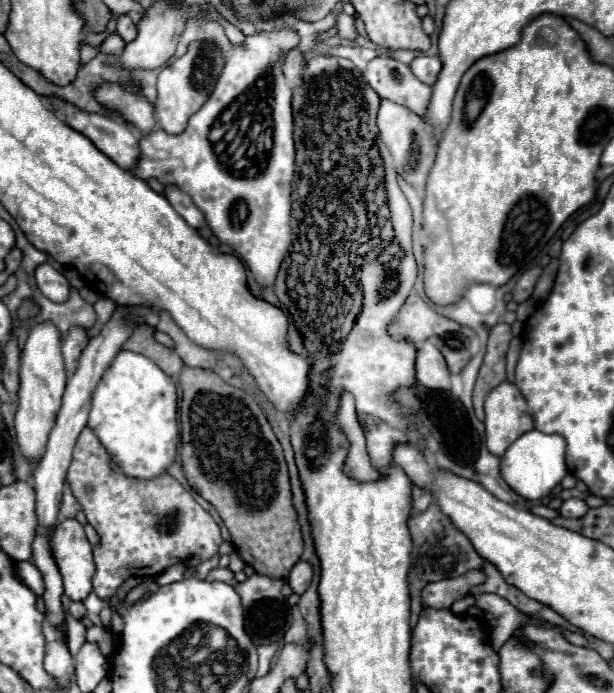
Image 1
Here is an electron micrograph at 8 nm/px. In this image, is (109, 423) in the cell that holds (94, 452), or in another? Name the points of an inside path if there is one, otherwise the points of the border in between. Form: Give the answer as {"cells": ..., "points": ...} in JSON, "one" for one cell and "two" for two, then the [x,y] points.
{"cells":"two","points":[[87,426],[93,430],[99,442],[110,452],[113,468],[117,472],[142,479]]}

